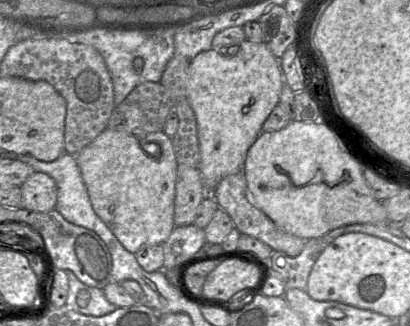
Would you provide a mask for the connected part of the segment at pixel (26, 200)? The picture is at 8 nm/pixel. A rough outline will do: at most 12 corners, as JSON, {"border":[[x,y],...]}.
{"border":[[34,172],[20,186],[22,208],[56,207],[57,185]]}

